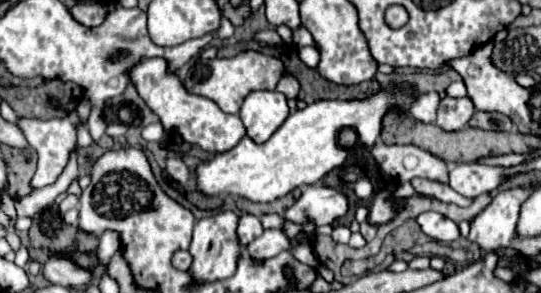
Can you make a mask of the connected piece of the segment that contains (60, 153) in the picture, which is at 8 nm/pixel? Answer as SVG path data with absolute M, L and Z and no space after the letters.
M69 114L65 118L55 118L55 120L39 120L39 118L19 118L17 126L21 128L21 132L25 134L29 146L37 152L39 156L39 164L37 164L37 172L31 180L33 188L43 188L47 184L53 184L59 174L63 172L67 160L69 160L69 152L77 146L75 140L75 124L77 124L77 114Z

